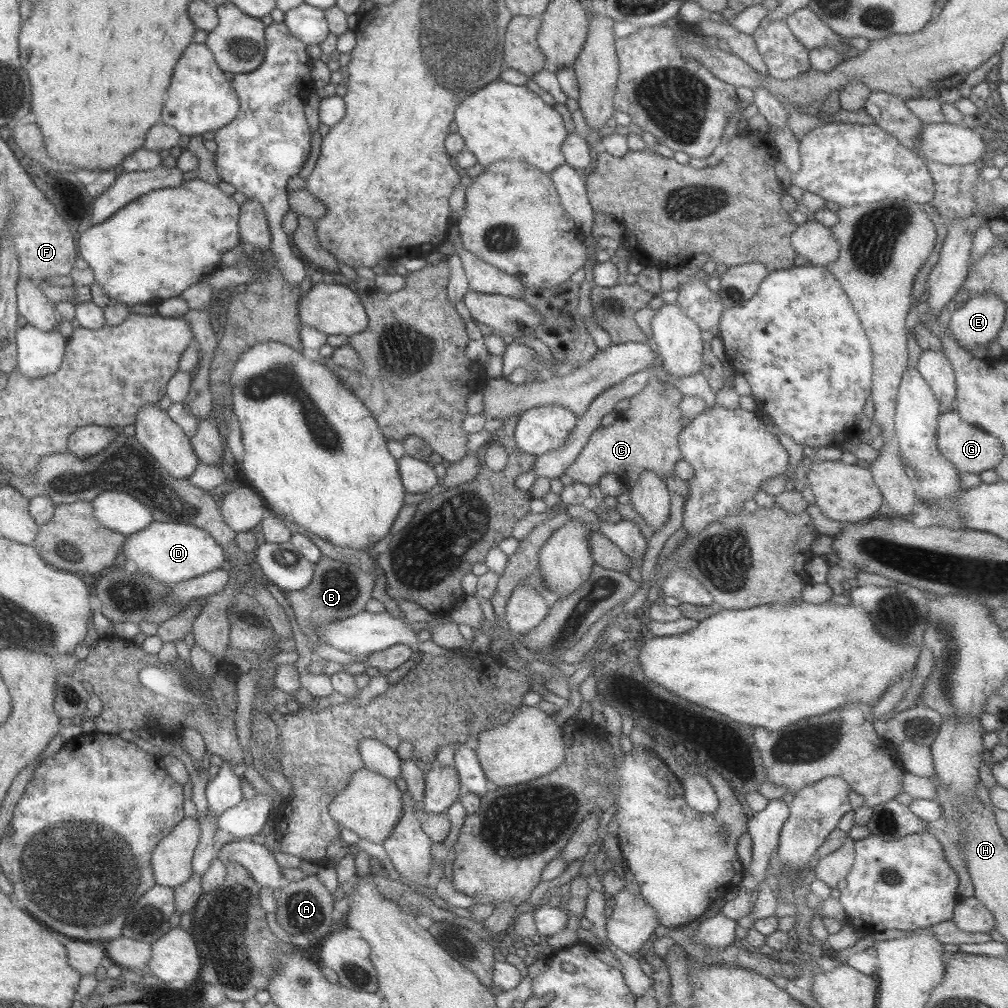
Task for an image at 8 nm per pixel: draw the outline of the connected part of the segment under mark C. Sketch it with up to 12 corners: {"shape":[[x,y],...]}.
{"shape":[[656,377],[565,474],[662,479],[682,459],[682,391]]}

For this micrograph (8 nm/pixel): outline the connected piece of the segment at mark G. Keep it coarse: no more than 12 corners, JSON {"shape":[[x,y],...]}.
{"shape":[[939,416],[938,452],[958,473],[979,475],[1005,455],[998,437],[963,421]]}

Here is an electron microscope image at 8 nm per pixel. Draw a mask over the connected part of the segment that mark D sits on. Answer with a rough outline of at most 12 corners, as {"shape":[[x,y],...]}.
{"shape":[[154,520],[122,550],[169,585],[229,565],[208,531]]}

